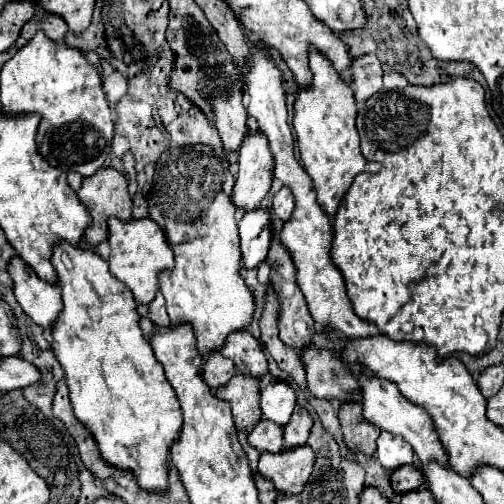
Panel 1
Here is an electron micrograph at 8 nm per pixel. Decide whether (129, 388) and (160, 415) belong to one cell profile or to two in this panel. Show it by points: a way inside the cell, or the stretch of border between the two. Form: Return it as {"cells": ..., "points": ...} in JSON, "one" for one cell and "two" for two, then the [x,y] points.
{"cells":"one","points":[[144,409]]}

